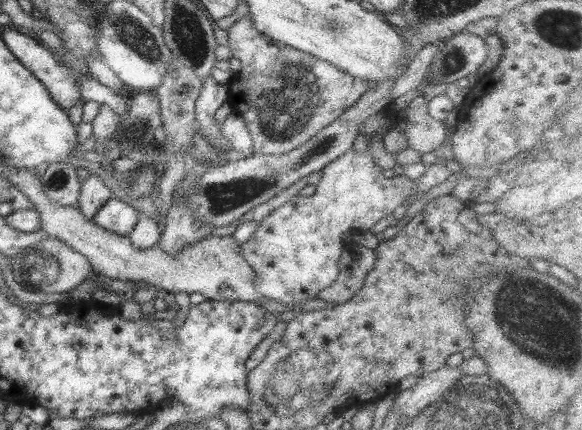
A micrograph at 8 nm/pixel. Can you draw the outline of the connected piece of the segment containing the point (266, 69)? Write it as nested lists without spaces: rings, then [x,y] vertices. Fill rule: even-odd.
[[[243,16],[235,21],[226,32],[228,33],[227,46],[232,57],[239,59],[241,66],[239,72],[232,72],[227,83],[226,103],[232,109],[232,113],[237,114],[245,122],[245,128],[251,134],[251,142],[253,142],[251,147],[253,154],[285,153],[299,147],[299,144],[307,142],[322,127],[342,115],[359,99],[360,95],[363,95],[363,92],[368,90],[367,82],[363,78],[351,77],[325,60],[271,41],[271,38],[257,32],[249,16]]]

